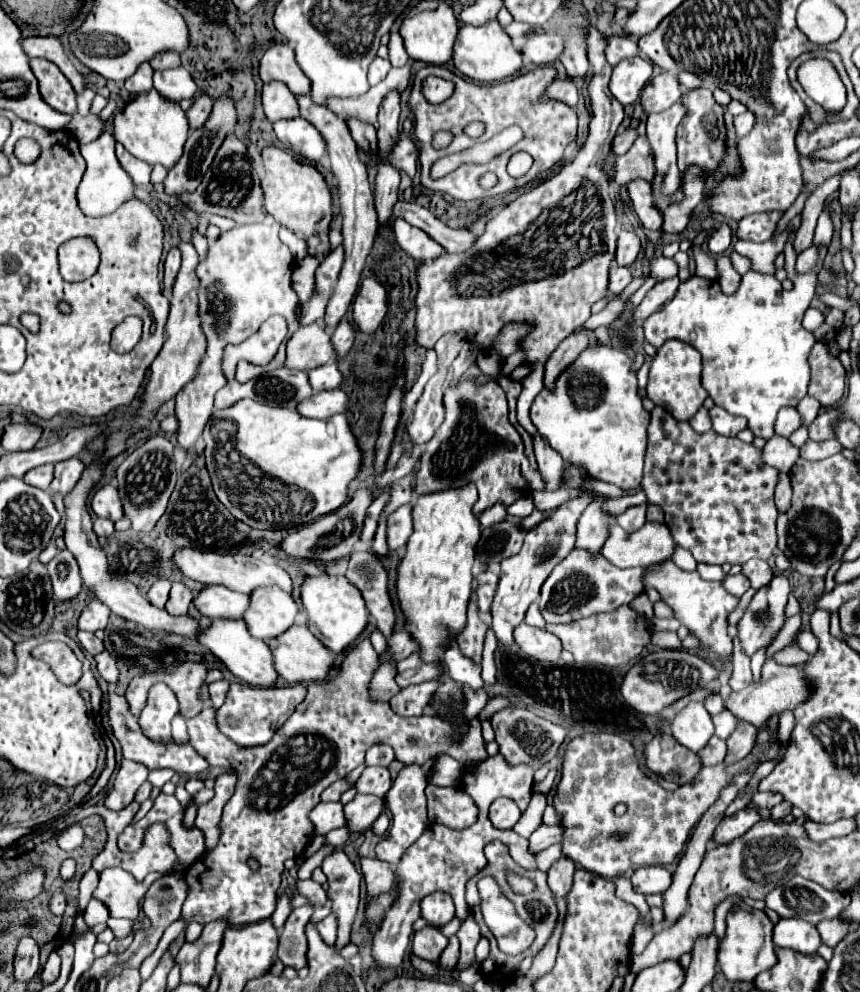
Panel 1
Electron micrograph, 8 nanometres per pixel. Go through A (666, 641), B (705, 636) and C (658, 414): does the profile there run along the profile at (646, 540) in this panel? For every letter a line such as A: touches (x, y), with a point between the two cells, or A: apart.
A: apart
B: touches (659, 563)
C: touches (670, 533)

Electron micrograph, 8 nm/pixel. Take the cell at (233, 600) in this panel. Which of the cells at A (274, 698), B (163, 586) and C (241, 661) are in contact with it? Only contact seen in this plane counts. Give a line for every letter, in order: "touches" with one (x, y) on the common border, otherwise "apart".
A: apart
B: apart
C: touches (227, 617)

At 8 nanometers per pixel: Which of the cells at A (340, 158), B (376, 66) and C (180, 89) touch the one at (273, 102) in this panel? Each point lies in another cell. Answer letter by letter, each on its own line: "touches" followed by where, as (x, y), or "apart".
A: touches (297, 104)
B: apart
C: apart

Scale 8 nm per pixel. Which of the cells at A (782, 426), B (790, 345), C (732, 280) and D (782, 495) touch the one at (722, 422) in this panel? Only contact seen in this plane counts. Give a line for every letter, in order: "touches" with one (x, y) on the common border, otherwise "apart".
A: apart
B: touches (733, 413)
C: apart
D: apart

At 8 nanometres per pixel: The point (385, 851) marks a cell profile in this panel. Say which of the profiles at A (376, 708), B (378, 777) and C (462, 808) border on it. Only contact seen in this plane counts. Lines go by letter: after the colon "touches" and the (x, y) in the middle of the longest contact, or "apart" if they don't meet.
A: touches (413, 763)
B: touches (388, 790)
C: touches (426, 801)

